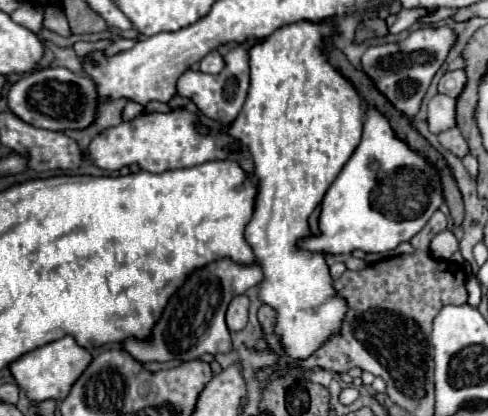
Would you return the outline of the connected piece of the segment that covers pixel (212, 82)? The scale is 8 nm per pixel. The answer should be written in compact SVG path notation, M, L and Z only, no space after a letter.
M237 44L225 56L225 68L219 74L203 74L203 72L185 72L177 82L177 92L183 98L195 102L195 106L215 122L223 126L231 126L233 120L239 116L249 90L249 58L247 46Z

